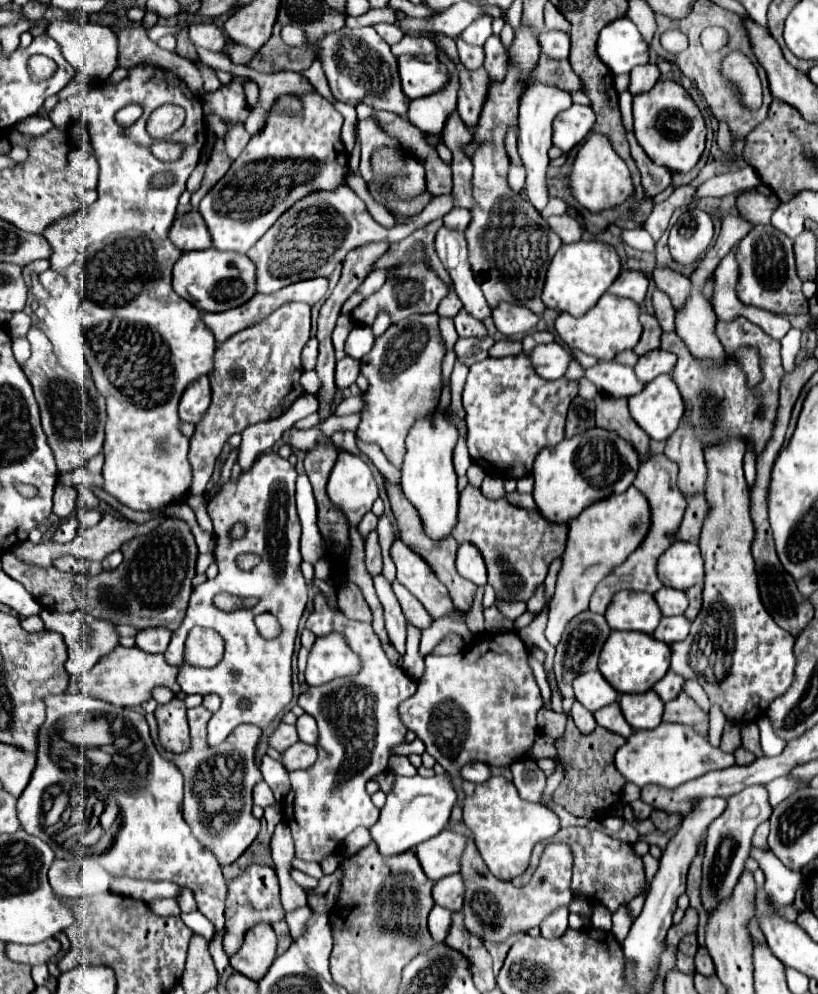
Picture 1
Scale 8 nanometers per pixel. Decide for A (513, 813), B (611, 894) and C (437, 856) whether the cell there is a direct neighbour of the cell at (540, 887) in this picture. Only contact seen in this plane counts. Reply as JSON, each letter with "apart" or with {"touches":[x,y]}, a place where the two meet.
{"A":{"touches":[481,855]},"B":{"touches":[572,873]},"C":{"touches":[464,846]}}

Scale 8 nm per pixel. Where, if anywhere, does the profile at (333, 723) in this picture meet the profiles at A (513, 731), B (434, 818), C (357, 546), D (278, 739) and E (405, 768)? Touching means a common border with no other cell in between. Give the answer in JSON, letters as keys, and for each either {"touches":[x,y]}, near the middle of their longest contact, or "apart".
{"A":{"touches":[399,705]},"B":{"touches":[376,820]},"C":{"touches":[383,648]},"D":"apart","E":{"touches":[388,761]}}

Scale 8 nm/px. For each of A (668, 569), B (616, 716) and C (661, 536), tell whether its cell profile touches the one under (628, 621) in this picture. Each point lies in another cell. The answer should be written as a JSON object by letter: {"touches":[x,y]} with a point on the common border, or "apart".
{"A":"apart","B":"apart","C":{"touches":[629,590]}}

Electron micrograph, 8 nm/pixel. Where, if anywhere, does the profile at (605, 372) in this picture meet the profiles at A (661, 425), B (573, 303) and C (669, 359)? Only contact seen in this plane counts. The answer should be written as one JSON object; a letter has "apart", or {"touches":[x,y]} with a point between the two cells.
{"A":{"touches":[638,392]},"B":"apart","C":{"touches":[637,377]}}

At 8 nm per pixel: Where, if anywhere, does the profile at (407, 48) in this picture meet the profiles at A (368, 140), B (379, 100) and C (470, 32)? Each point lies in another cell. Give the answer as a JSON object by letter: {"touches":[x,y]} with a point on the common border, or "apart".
{"A":"apart","B":{"touches":[392,52]},"C":"apart"}

